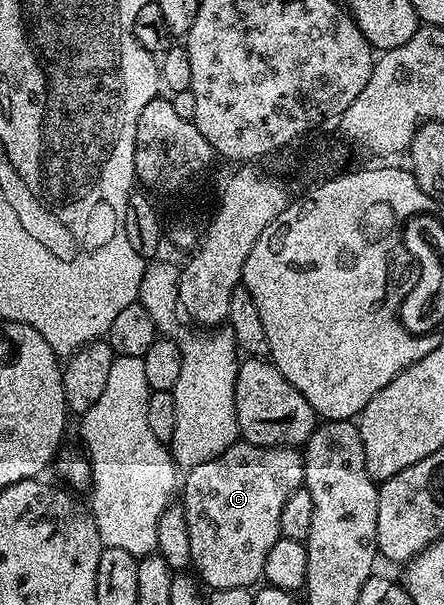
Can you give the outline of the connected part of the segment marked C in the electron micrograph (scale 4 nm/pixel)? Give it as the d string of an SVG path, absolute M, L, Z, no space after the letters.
M245 441L233 443L227 451L220 453L220 457L204 461L204 465L196 465L185 472L180 487L180 506L186 511L188 521L188 542L192 544L190 562L193 570L198 570L197 578L207 588L253 588L262 579L264 561L272 545L282 538L280 511L284 509L284 501L288 501L288 497L303 486L305 478L301 450L293 447L257 447Z

